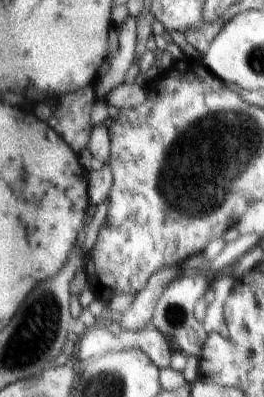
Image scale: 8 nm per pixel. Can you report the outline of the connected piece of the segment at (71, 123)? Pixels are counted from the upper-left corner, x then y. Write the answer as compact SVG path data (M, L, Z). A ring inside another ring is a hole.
M90 87L62 95L60 107L54 111L54 117L48 119L50 127L75 152L86 148L91 138L93 125L90 122L90 113L94 101L94 91Z

